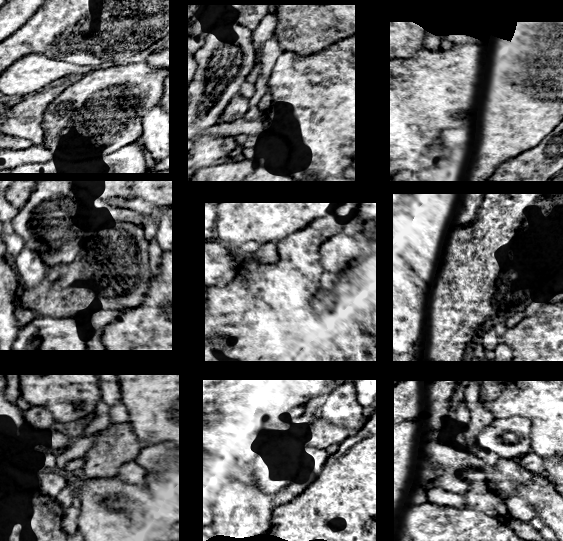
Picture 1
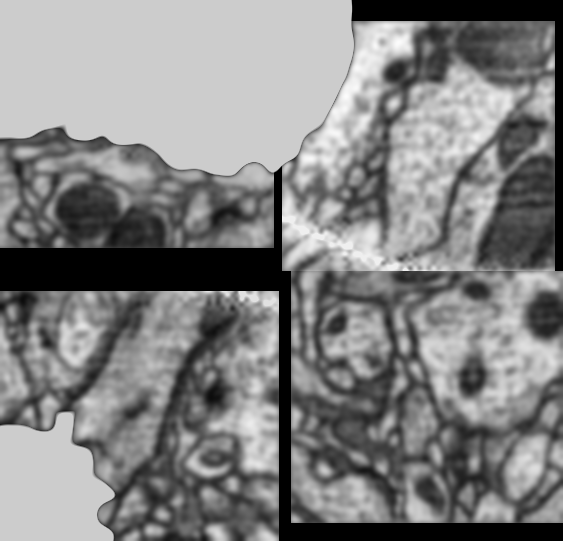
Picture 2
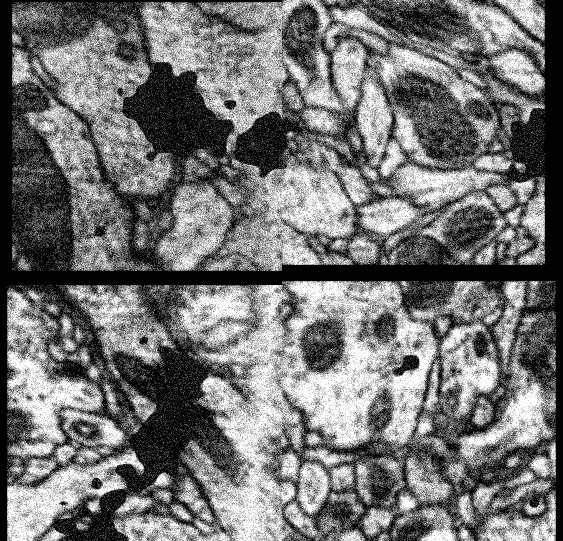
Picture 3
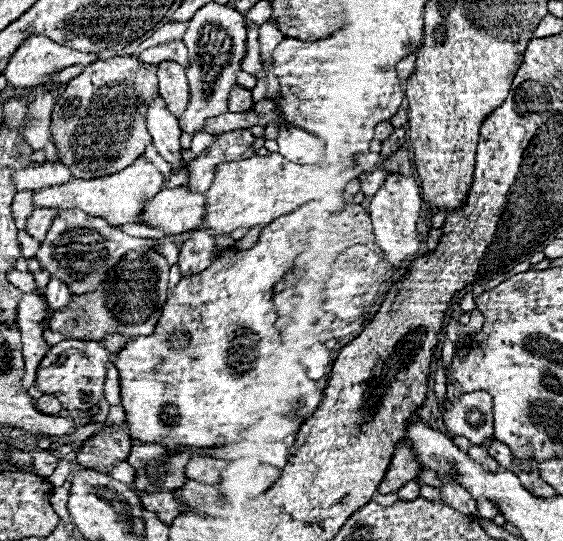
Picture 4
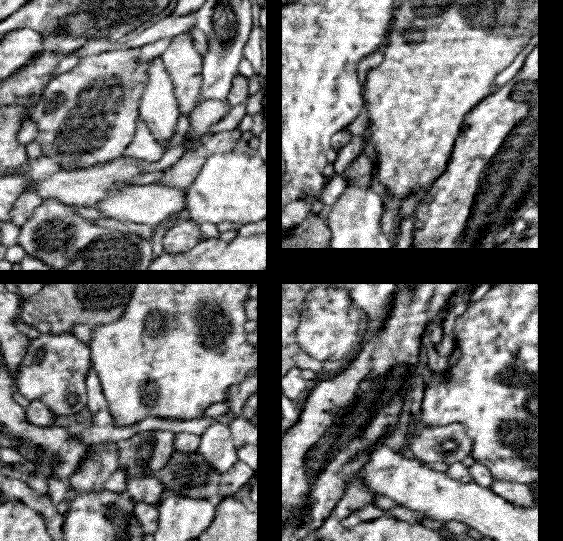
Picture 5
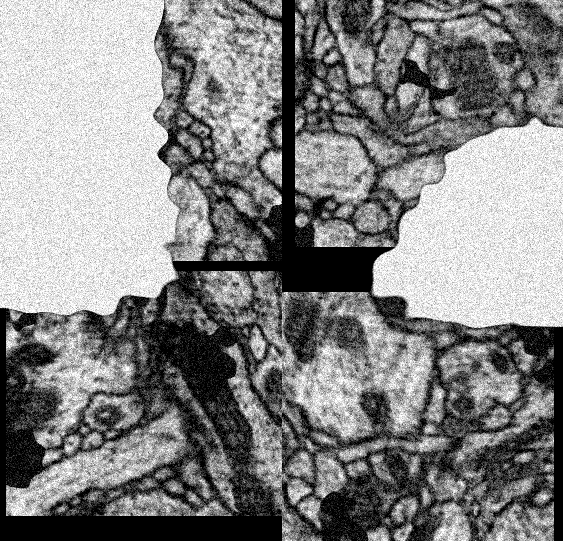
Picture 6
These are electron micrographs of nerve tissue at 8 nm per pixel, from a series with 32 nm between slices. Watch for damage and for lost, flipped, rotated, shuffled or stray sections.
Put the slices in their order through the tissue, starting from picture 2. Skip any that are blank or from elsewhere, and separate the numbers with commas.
2, 1, 4, 3, 5, 6

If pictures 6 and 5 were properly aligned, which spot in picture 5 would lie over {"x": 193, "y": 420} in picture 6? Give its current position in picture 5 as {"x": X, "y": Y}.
{"x": 359, "y": 453}

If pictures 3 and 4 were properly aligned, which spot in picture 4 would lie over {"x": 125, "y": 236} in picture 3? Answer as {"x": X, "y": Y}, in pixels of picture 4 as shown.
{"x": 447, "y": 240}

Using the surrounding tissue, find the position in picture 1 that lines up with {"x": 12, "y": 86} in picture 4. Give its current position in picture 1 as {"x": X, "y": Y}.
{"x": 3, "y": 92}

